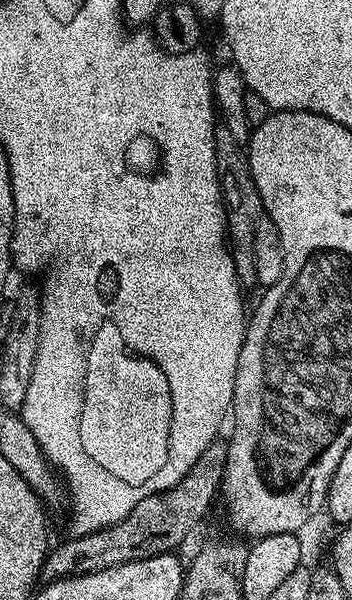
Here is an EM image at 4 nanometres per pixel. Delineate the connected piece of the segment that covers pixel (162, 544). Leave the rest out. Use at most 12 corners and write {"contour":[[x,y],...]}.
{"contour":[[228,442],[123,521],[69,537],[44,578],[168,555],[221,495]]}

